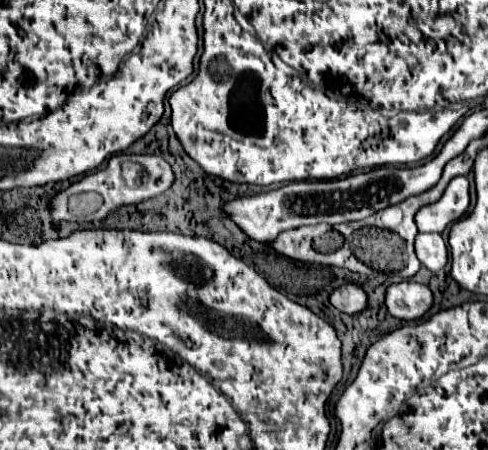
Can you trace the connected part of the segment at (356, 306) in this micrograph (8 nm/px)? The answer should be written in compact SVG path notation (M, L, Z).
M345 282L343 286L339 286L333 294L331 294L331 304L345 312L345 314L359 314L367 308L367 292L363 290L361 284L355 282Z

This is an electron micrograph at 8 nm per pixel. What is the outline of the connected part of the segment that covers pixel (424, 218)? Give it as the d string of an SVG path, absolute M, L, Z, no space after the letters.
M465 176L453 178L439 202L423 206L415 214L419 232L443 232L451 222L467 212L469 202L469 180Z

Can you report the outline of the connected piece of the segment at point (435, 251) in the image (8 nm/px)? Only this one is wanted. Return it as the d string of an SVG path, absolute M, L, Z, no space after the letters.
M417 234L415 252L419 262L433 274L447 264L447 246L441 234Z

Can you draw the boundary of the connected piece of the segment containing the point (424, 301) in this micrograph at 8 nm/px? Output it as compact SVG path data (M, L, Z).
M403 280L387 288L385 304L389 314L399 320L419 320L433 306L433 294L425 284Z

